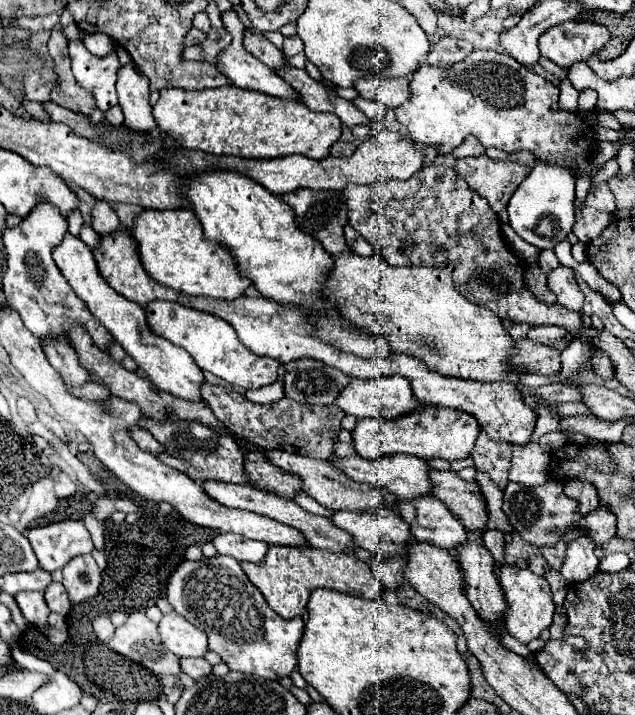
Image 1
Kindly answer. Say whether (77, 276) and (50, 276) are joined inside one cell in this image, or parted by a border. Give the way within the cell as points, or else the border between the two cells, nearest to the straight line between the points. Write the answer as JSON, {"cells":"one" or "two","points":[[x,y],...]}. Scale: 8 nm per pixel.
{"cells":"two","points":[[54,249],[52,252],[54,262],[58,265],[60,272],[62,272],[67,283],[72,287],[72,290],[86,303]]}

